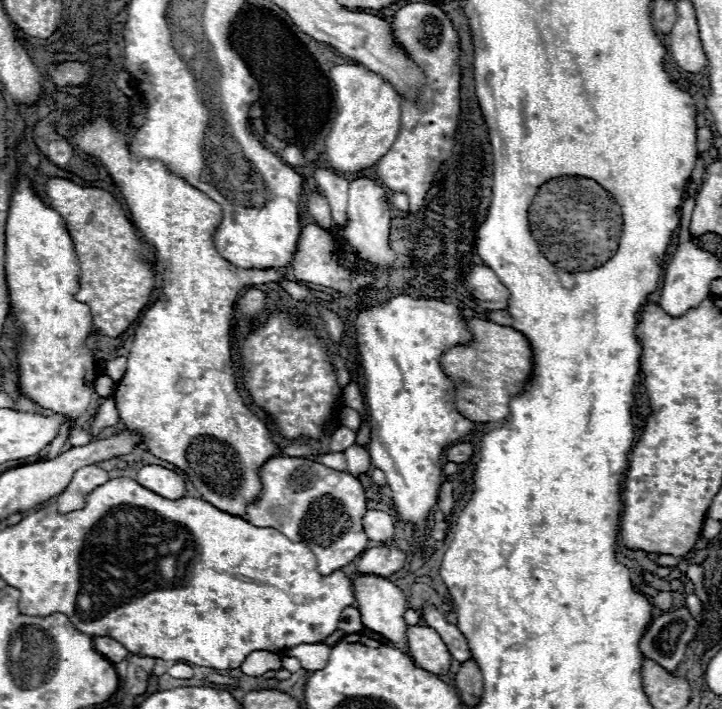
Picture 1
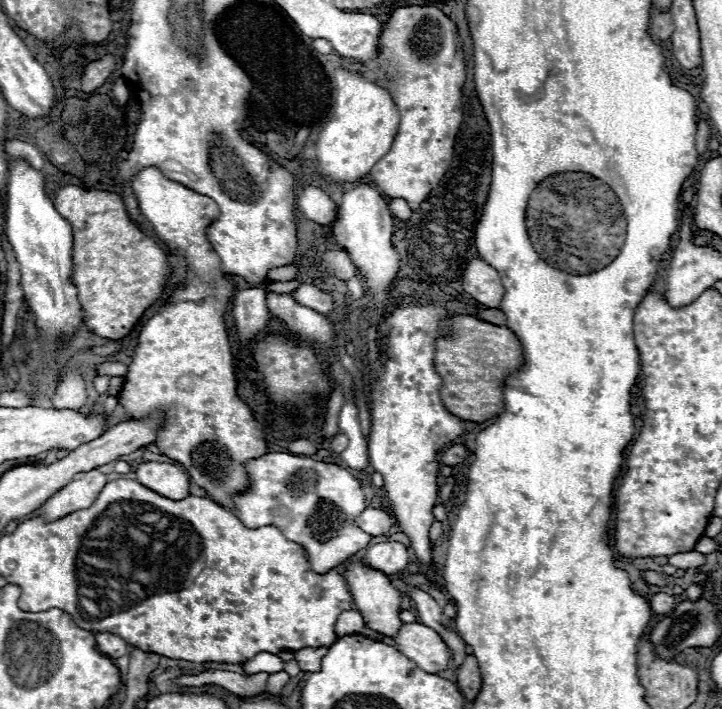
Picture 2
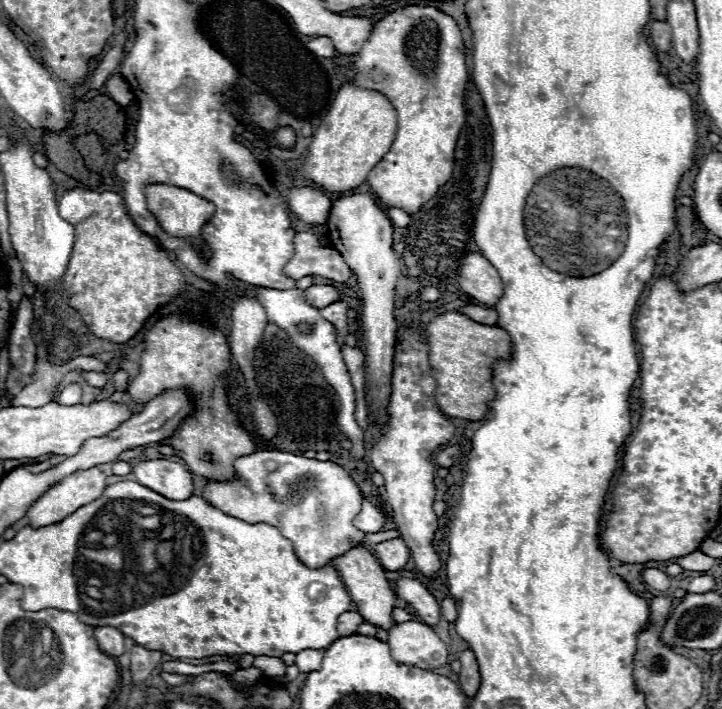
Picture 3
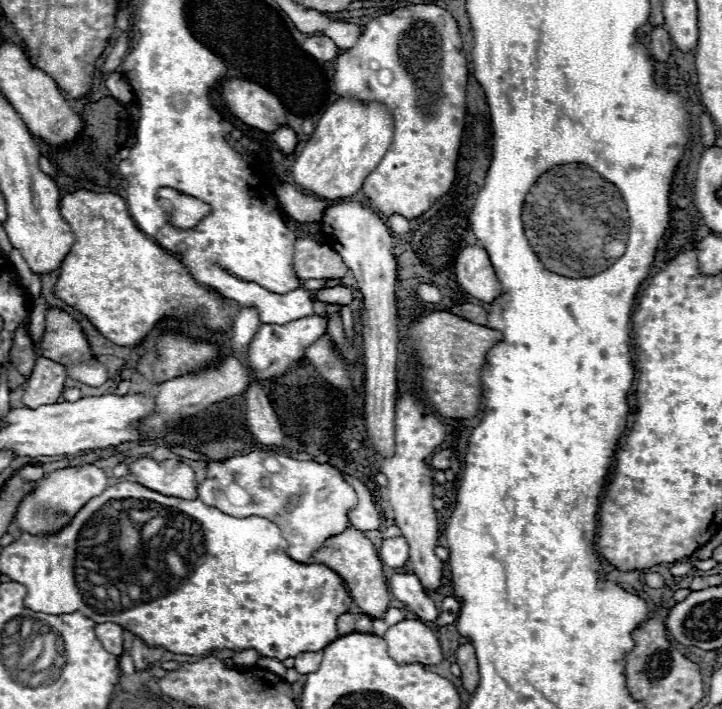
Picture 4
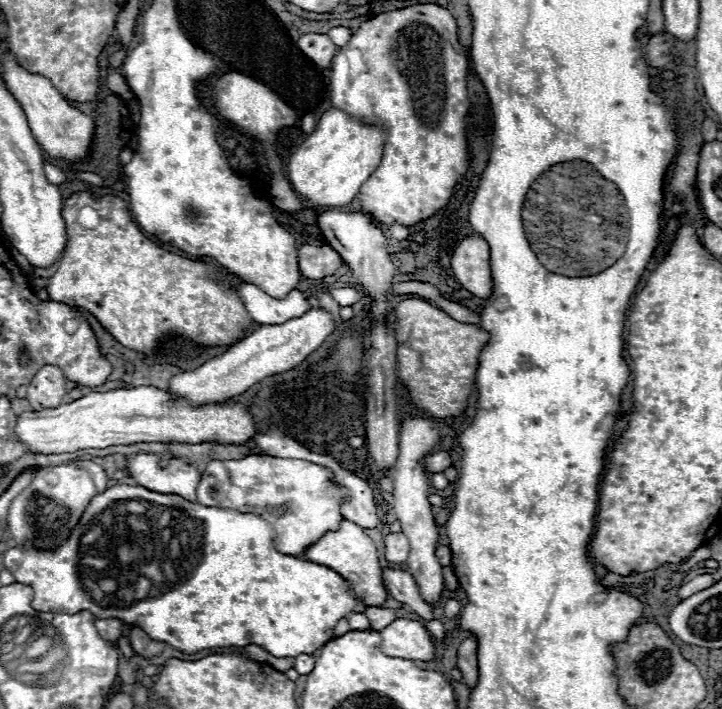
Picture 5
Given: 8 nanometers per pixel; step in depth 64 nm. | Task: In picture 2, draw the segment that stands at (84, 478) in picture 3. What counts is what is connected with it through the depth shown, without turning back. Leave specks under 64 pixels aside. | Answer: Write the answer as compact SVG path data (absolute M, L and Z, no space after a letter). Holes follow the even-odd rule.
M92 468L88 472L78 472L62 490L58 490L36 514L46 516L46 520L58 520L70 512L88 508L98 492L106 484L106 474L102 474L98 468Z

